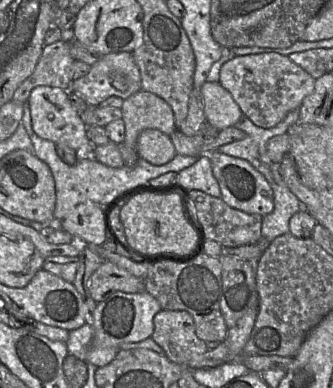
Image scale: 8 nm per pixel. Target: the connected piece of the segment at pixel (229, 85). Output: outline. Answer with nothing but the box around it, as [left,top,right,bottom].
[220,53,315,129]

